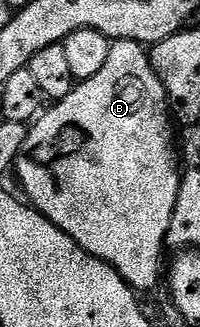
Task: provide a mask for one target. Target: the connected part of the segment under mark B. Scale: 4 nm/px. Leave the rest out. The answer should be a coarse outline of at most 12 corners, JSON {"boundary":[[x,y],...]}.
{"boundary":[[145,43],[27,131],[25,199],[135,293],[182,185]]}

